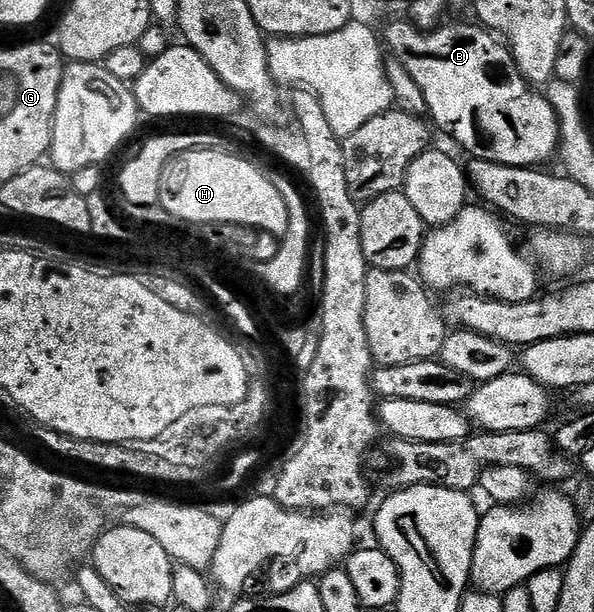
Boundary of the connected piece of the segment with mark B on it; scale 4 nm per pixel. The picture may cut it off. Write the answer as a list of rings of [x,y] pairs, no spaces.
[[[401,18],[383,32],[383,44],[419,86],[434,127],[453,136],[472,159],[520,168],[544,165],[560,147],[554,107],[522,75],[508,47],[490,29],[474,25],[444,23],[426,32]]]

